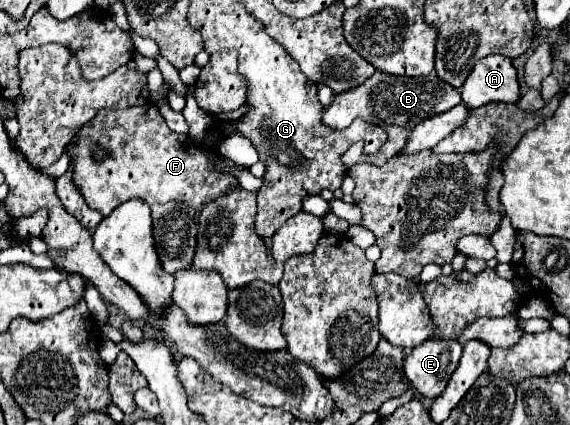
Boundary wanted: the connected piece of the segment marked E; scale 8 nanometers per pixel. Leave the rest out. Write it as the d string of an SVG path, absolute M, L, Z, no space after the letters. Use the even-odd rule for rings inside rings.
M427 340L405 356L403 372L423 398L437 398L455 372L463 346L455 340Z

